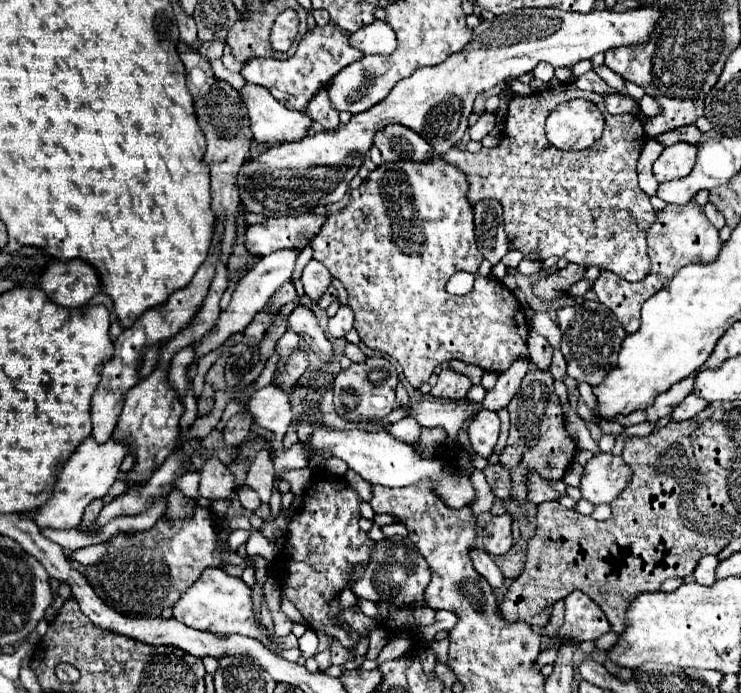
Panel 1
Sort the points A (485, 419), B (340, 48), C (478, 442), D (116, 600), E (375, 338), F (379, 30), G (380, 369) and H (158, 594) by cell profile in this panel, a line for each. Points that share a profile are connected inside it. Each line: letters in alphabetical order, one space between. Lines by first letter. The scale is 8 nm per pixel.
A C
B
D H
E
F
G

